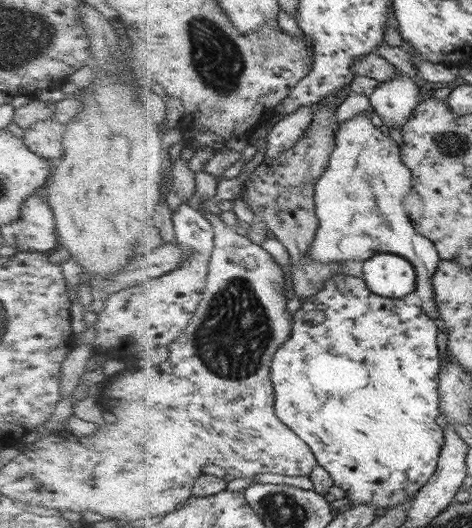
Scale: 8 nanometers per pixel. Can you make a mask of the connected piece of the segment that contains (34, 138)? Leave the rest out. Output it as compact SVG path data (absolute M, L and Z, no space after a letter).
M54 118L41 120L25 130L23 140L38 156L55 161L63 156L63 135L66 127L66 124L59 123Z

